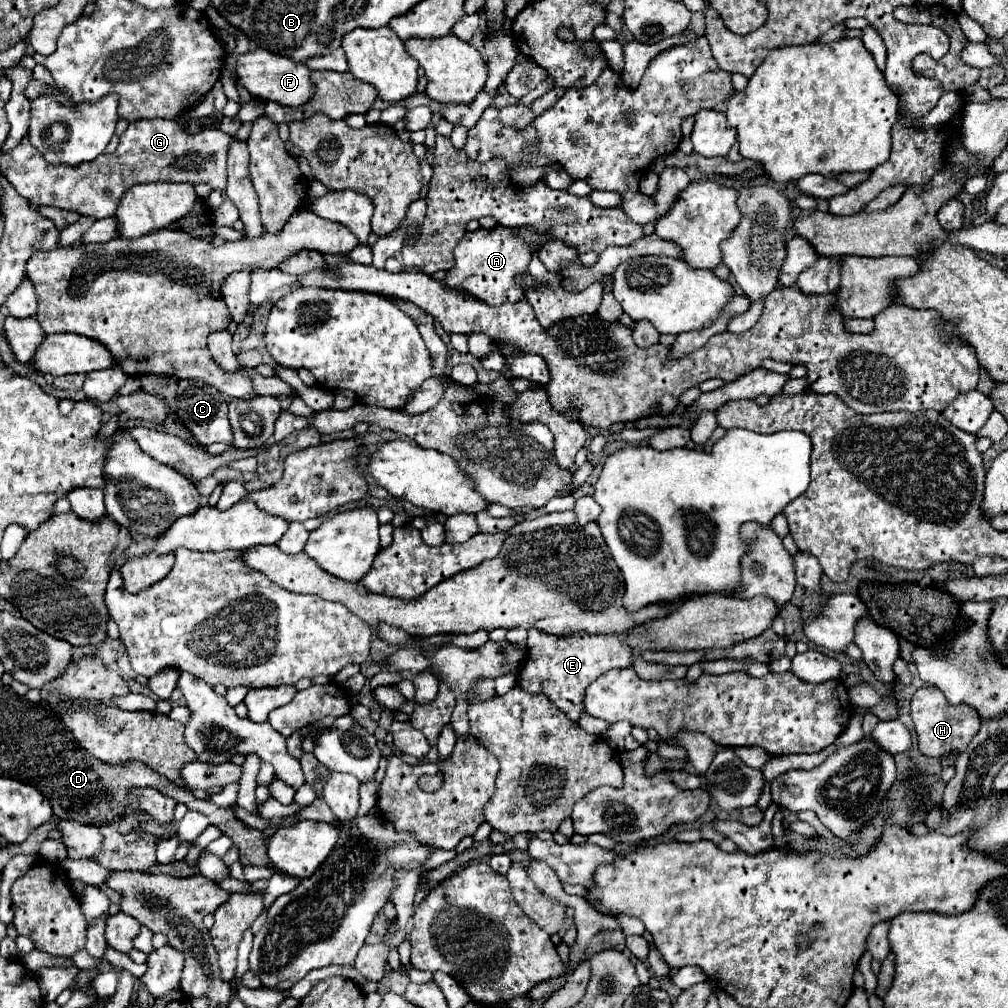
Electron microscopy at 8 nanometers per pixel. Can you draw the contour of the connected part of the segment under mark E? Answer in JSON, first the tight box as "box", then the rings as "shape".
{"box":[518,628,632,720],"shape":[[[538,628],[528,630],[528,652],[530,662],[518,674],[518,684],[536,694],[546,694],[570,720],[578,720],[582,710],[582,694],[594,678],[612,668],[632,666],[630,648],[622,646],[614,634],[588,634],[578,632],[572,636],[552,636]]]}

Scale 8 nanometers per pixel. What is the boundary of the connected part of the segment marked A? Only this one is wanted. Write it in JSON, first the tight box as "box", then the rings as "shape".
{"box":[444,226,554,304],"shape":[[[502,226],[496,228],[478,228],[474,232],[466,232],[464,238],[454,248],[456,266],[448,272],[448,278],[444,280],[446,286],[462,288],[470,296],[484,300],[486,304],[506,304],[506,302],[518,302],[524,300],[524,288],[518,286],[518,276],[528,270],[528,264],[532,260],[532,254],[542,248],[546,240],[552,240],[554,234],[550,230],[538,232],[532,226]]]}

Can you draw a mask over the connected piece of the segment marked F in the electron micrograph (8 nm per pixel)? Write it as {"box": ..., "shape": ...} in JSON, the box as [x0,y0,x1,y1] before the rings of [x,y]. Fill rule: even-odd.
{"box":[236,48,314,106],"shape":[[[254,48],[240,56],[236,64],[236,74],[238,80],[246,86],[246,90],[260,100],[272,100],[282,106],[302,106],[310,102],[310,98],[314,96],[314,82],[310,82],[312,72],[308,70],[306,64],[294,62],[280,54],[266,52],[262,48]]]}

